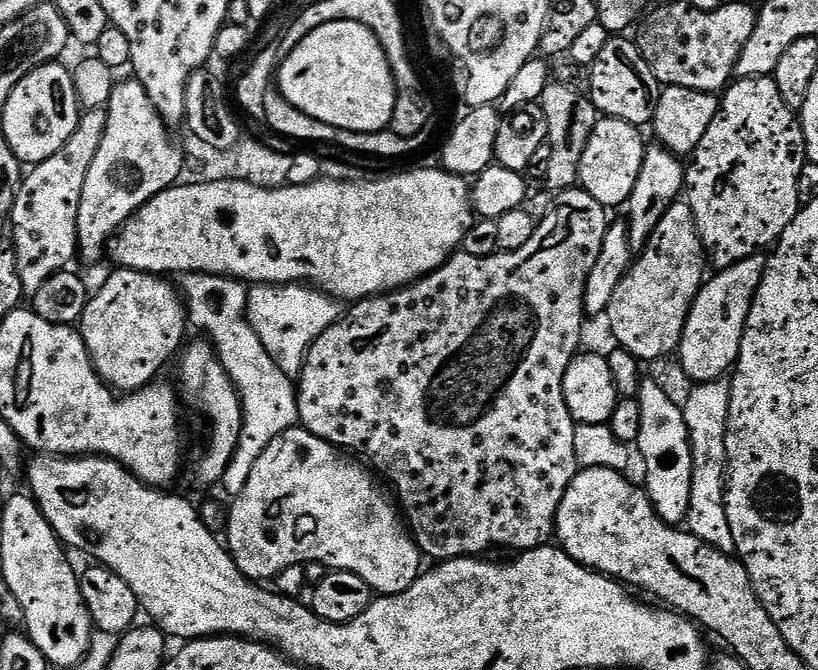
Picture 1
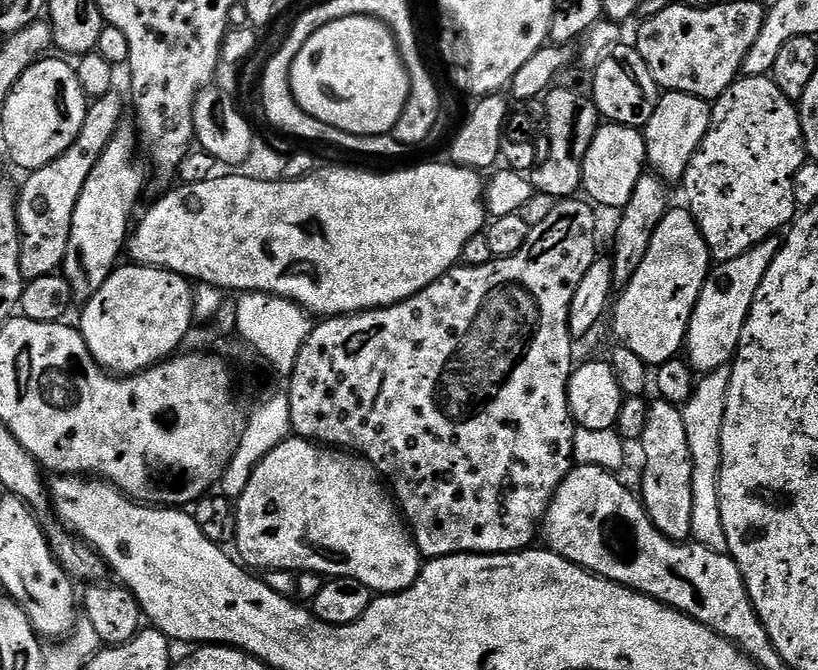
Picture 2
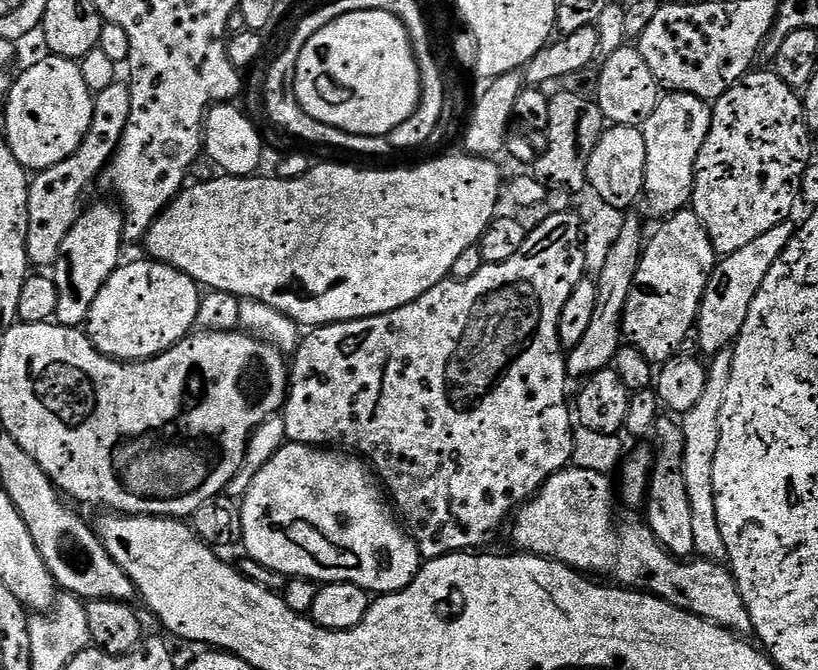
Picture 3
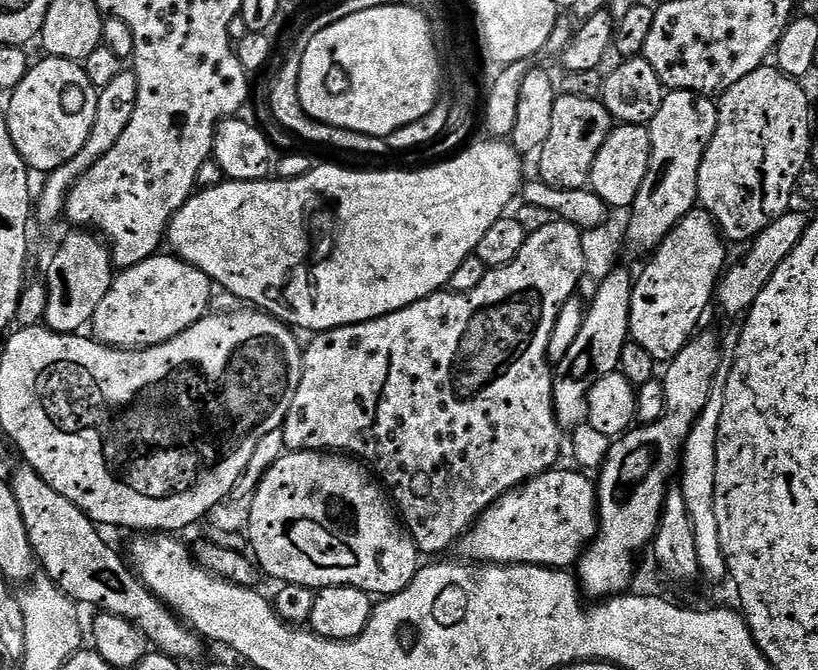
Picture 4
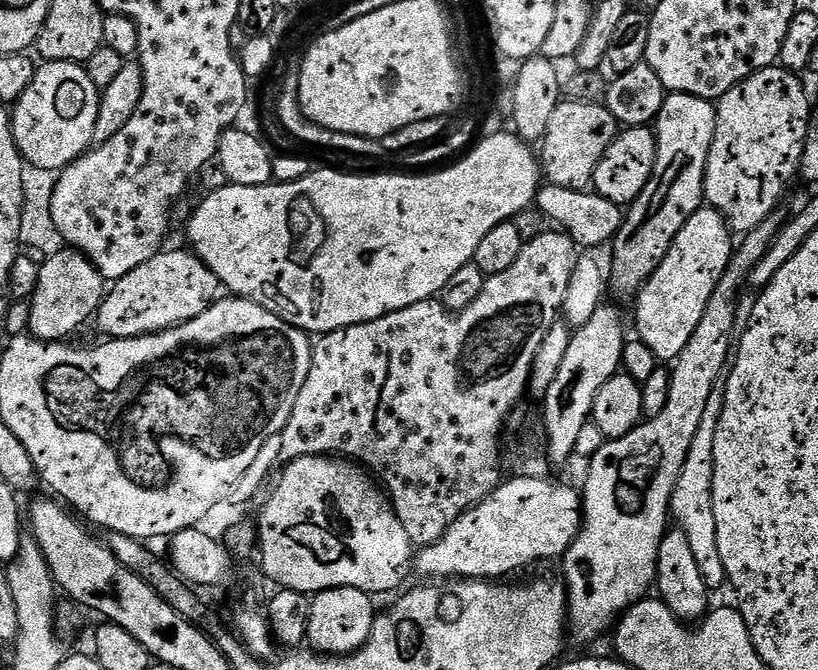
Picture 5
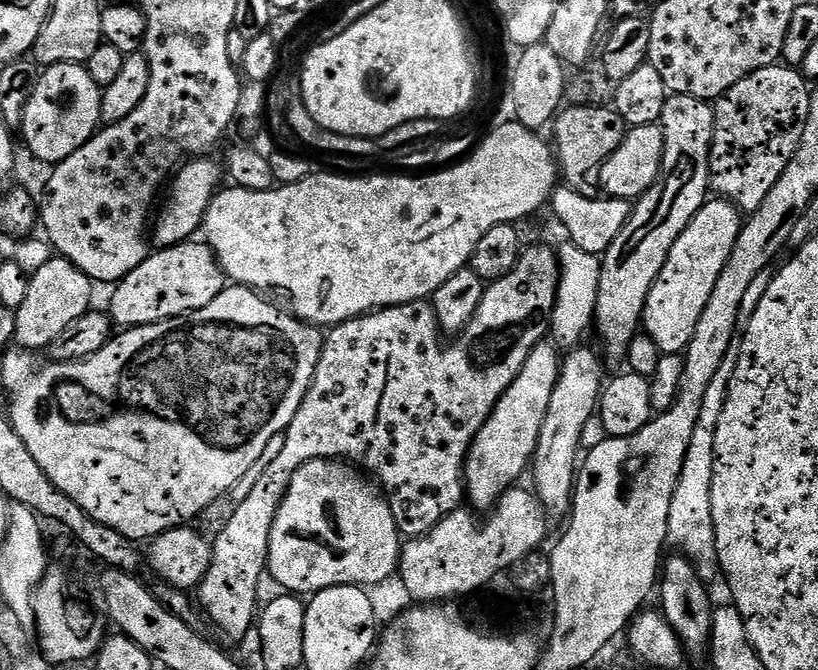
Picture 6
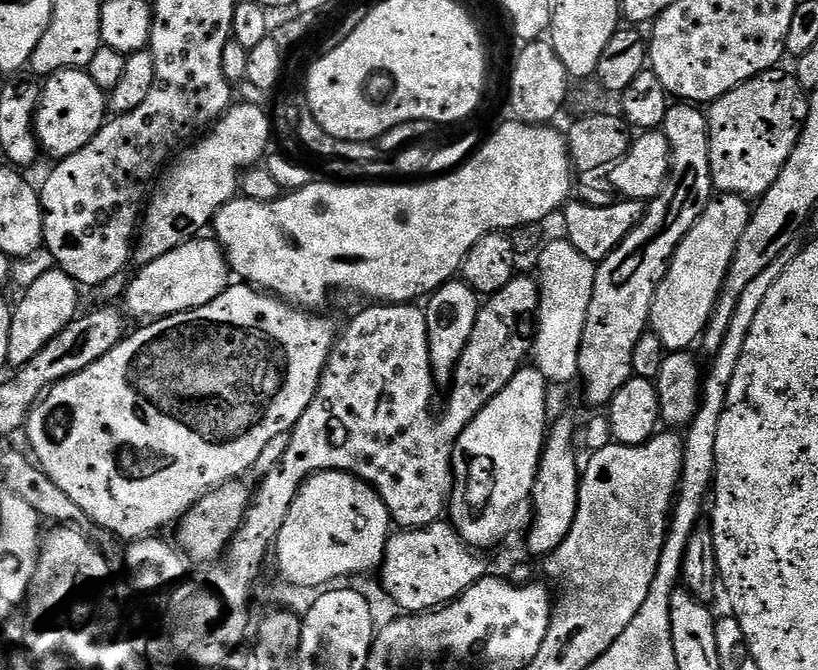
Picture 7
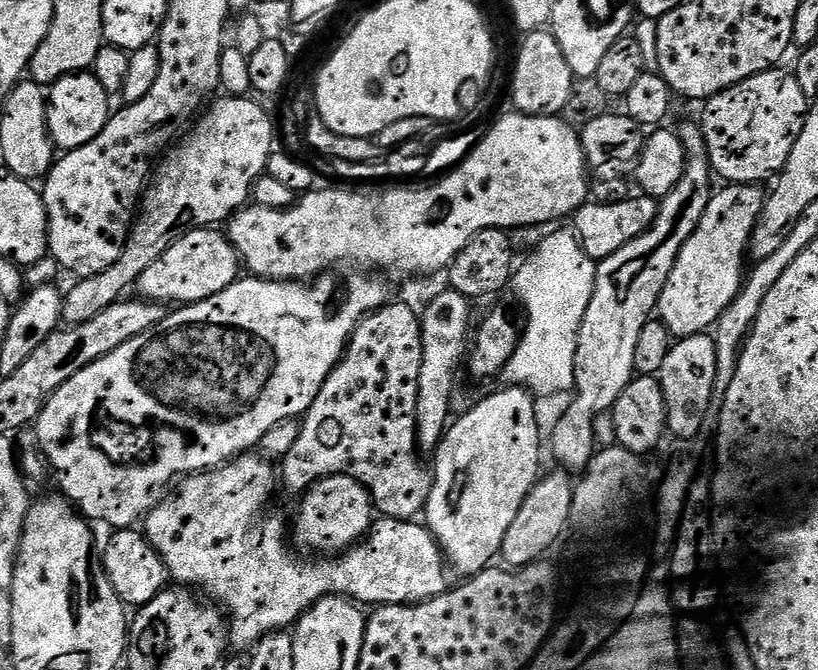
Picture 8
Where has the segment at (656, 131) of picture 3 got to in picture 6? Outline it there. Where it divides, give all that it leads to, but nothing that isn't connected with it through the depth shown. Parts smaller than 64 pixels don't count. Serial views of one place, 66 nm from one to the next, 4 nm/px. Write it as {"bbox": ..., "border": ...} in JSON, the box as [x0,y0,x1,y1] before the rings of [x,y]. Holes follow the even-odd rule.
{"bbox":[594,95,716,361],"border":[[[669,95],[668,101],[659,118],[659,126],[664,131],[664,157],[662,170],[656,184],[650,186],[645,196],[635,201],[632,217],[622,226],[622,234],[614,238],[600,265],[600,281],[598,282],[598,298],[596,299],[596,315],[594,332],[600,335],[604,343],[603,355],[612,360],[623,361],[628,355],[628,347],[632,339],[641,331],[644,319],[646,298],[650,294],[650,286],[658,278],[662,266],[668,260],[668,251],[678,242],[682,230],[702,210],[702,206],[710,196],[710,157],[712,154],[712,135],[716,129],[716,113],[713,105],[706,100],[689,96]]]}

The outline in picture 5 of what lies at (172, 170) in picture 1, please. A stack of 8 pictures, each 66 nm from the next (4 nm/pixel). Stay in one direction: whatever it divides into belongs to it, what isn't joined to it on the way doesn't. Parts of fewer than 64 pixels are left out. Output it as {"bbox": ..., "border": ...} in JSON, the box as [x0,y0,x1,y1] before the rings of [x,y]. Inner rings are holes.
{"bbox":[26,247,106,342],"border":[[[65,247],[43,263],[32,292],[32,309],[26,312],[27,331],[38,340],[64,342],[95,317],[106,295],[106,281],[95,265],[73,247]]]}

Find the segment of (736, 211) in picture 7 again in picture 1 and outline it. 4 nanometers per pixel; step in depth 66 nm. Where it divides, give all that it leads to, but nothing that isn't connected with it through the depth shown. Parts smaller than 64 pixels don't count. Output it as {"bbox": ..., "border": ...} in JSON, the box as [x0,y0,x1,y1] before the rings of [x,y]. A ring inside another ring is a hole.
{"bbox":[606,202,706,362],"border":[[[677,202],[662,214],[662,222],[654,226],[654,234],[650,234],[648,245],[635,257],[628,272],[618,282],[618,290],[614,290],[614,298],[610,298],[610,306],[606,313],[606,321],[612,327],[615,343],[625,348],[631,356],[641,362],[656,360],[659,356],[668,356],[680,347],[682,330],[686,326],[686,318],[692,309],[694,298],[700,292],[700,285],[706,279],[706,257],[700,235],[694,222],[694,214],[686,202]]]}

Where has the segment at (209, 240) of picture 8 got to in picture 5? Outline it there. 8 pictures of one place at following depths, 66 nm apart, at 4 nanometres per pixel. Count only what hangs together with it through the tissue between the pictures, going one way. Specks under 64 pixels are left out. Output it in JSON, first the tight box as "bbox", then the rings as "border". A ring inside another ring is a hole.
{"bbox":[94,250,220,340],"border":[[[161,250],[144,265],[131,270],[107,289],[104,301],[94,317],[105,337],[125,340],[165,332],[178,324],[198,318],[217,299],[220,279],[191,251]]]}

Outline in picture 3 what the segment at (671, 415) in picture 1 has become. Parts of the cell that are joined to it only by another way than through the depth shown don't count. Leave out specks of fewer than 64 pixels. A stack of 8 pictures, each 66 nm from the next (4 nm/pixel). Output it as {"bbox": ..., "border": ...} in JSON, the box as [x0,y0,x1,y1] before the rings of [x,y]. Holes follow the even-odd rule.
{"bbox":[646,418,696,558],"border":[[[662,418],[656,424],[654,436],[664,445],[661,446],[660,453],[657,451],[654,456],[654,467],[646,497],[646,523],[669,554],[677,558],[688,558],[696,552],[696,543],[694,514],[690,510],[690,494],[687,493],[684,477],[684,430],[677,421],[675,424],[668,418]]]}

